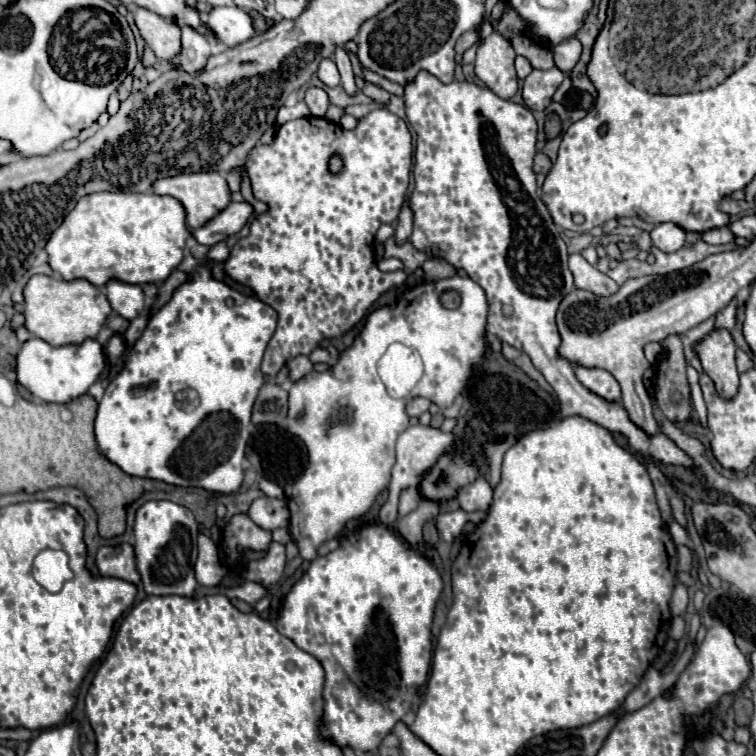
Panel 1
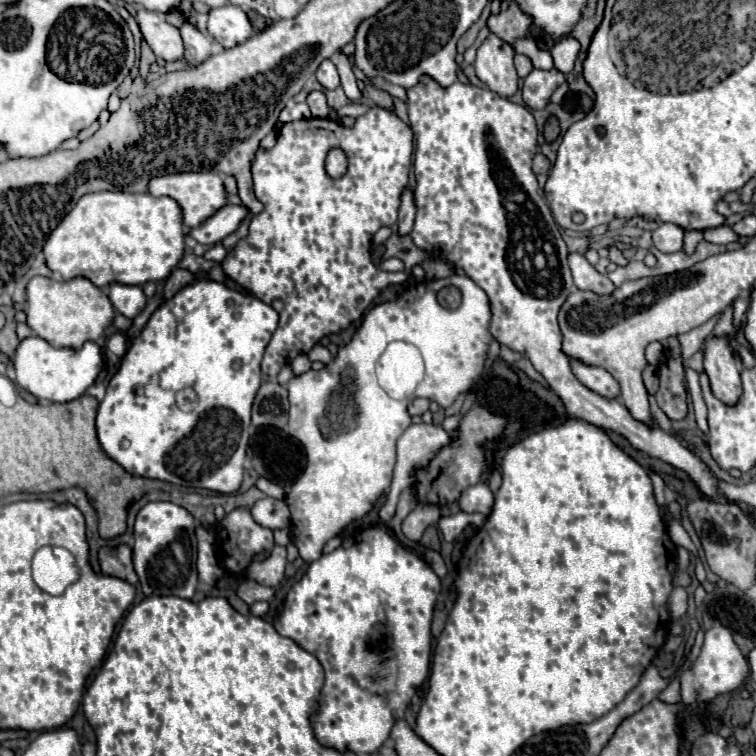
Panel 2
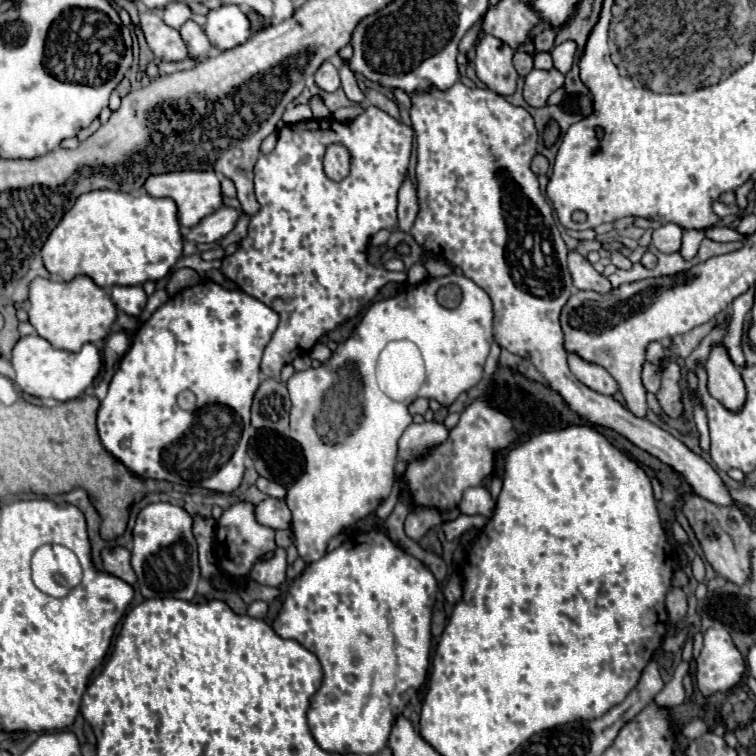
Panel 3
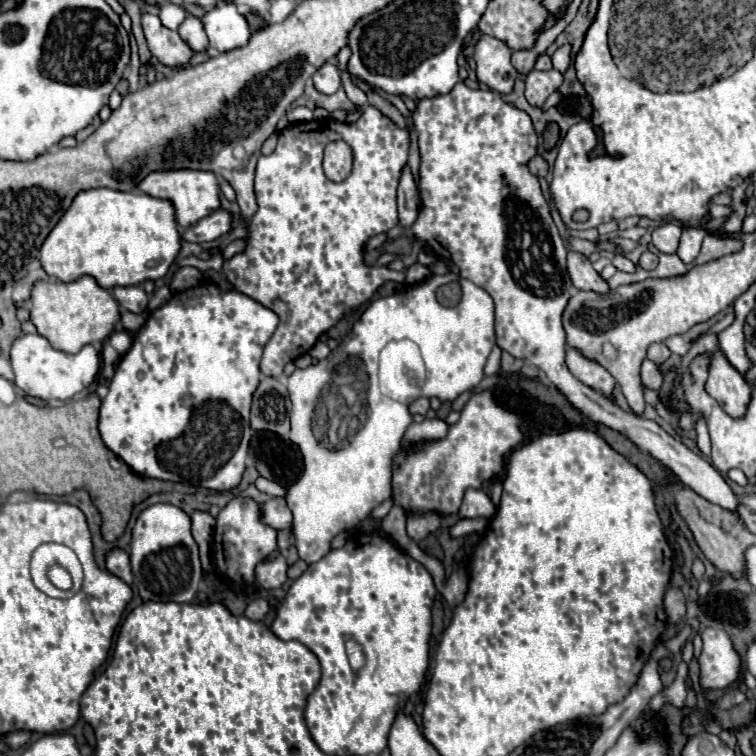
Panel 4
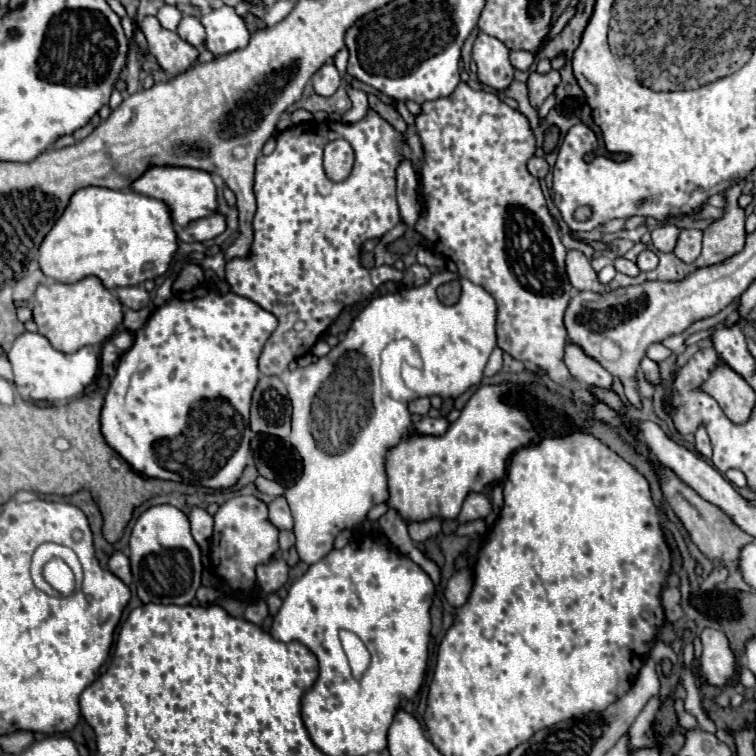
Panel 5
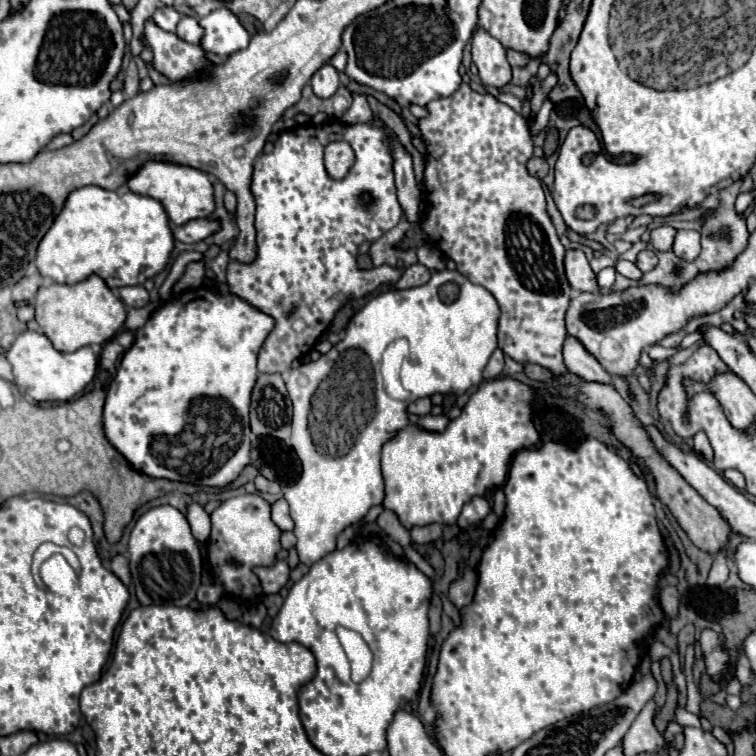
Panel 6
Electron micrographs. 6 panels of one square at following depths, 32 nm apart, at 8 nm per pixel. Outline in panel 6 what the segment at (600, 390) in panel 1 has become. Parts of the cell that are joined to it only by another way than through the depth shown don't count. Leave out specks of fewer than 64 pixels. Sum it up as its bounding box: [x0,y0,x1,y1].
[564,336,610,382]

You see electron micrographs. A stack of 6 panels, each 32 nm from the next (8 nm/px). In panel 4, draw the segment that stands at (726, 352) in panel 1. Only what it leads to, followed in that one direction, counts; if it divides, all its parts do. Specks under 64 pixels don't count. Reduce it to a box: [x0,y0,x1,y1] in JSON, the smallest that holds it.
[706,352,752,418]

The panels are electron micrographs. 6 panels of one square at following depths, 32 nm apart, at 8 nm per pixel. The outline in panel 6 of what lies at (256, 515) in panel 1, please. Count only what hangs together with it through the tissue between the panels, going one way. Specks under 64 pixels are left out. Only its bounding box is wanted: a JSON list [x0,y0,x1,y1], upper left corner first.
[272,498,294,530]

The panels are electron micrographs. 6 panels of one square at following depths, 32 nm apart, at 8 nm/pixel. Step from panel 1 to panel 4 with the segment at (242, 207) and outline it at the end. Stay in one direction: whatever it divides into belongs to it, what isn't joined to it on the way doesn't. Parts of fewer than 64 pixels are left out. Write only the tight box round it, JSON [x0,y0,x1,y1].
[180,210,230,242]

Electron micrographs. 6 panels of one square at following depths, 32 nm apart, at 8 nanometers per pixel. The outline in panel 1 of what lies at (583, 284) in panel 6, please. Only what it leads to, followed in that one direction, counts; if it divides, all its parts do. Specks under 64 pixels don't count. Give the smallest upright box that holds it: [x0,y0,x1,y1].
[570,254,618,296]

